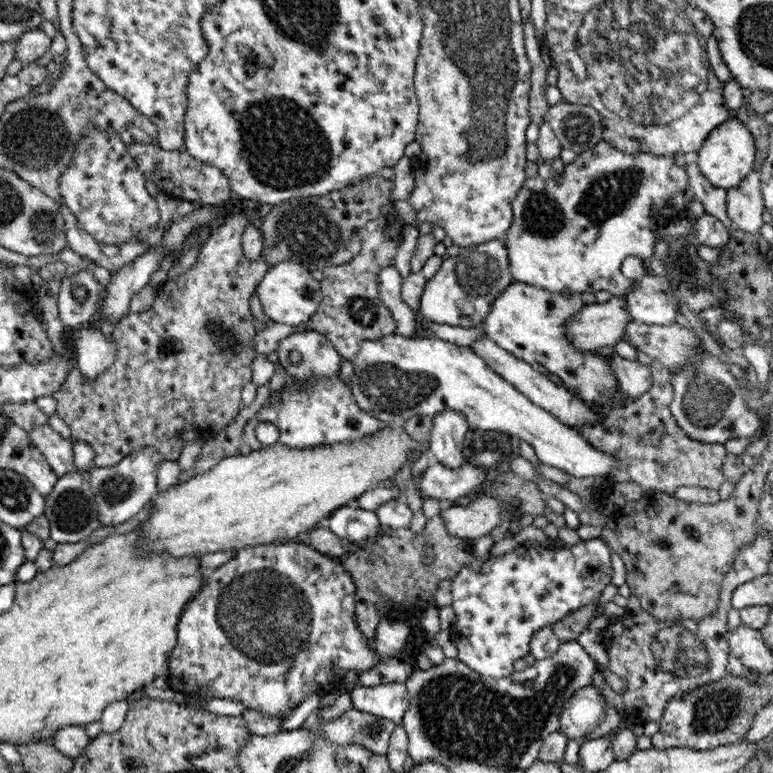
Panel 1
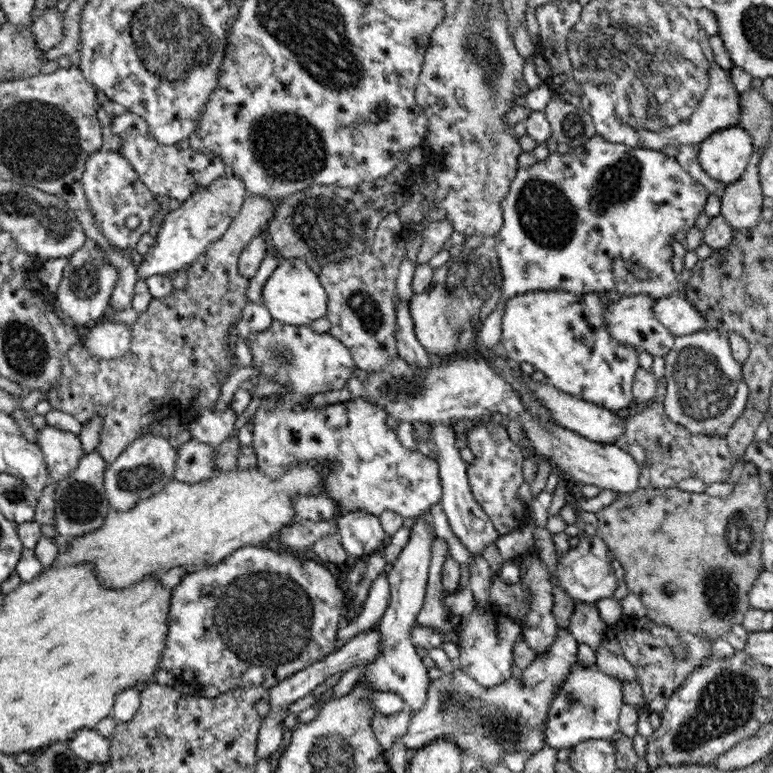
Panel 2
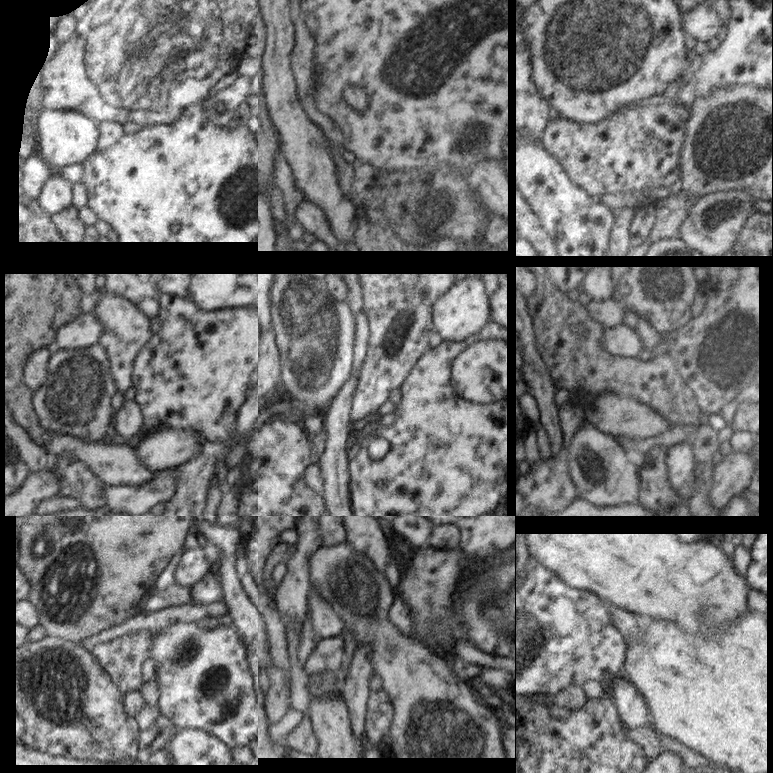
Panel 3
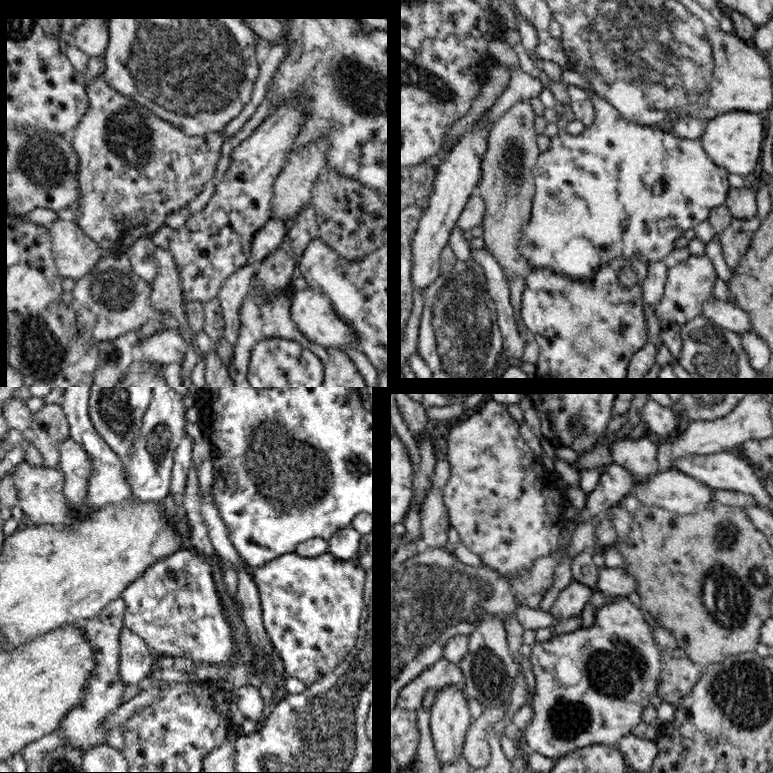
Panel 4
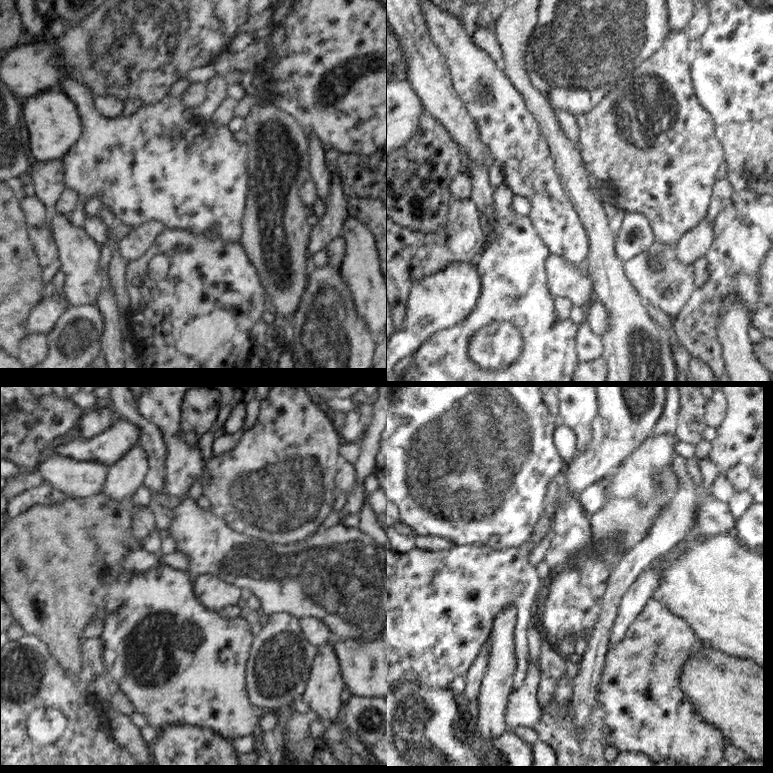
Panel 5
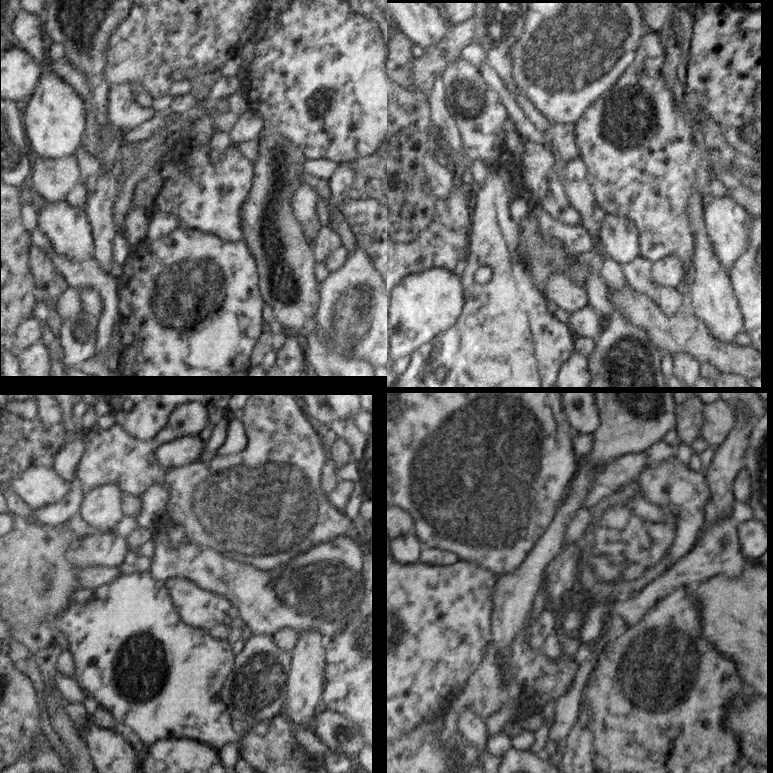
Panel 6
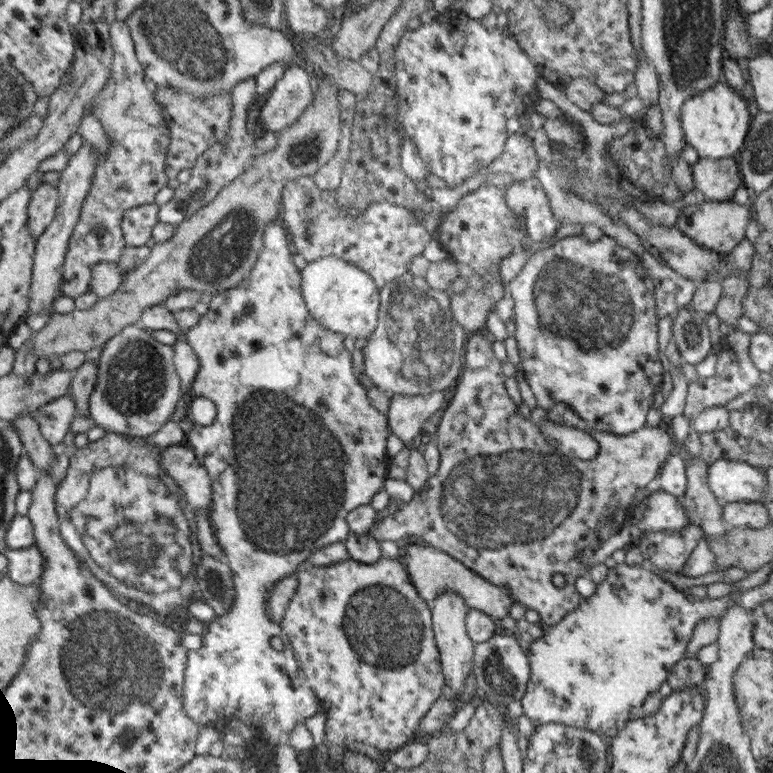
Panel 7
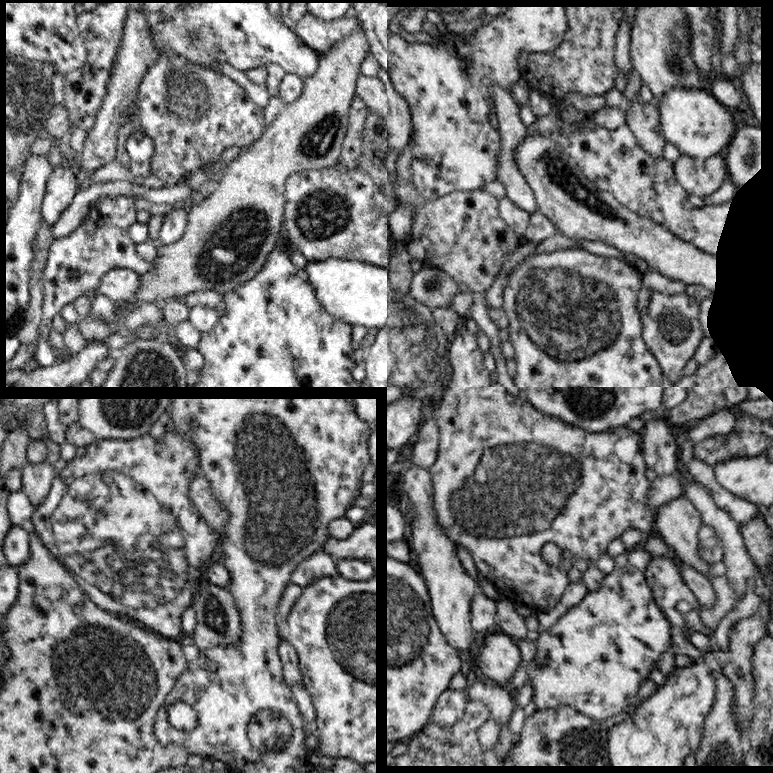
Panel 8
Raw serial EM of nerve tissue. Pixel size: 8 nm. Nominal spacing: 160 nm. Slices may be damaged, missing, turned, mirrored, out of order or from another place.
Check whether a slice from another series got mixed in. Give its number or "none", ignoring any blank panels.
none

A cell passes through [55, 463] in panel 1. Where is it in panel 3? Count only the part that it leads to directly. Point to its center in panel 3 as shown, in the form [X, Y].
[680, 457]

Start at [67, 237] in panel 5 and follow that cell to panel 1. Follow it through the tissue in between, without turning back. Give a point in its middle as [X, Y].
[601, 325]

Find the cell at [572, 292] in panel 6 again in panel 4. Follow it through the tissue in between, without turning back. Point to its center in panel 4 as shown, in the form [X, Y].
[233, 293]

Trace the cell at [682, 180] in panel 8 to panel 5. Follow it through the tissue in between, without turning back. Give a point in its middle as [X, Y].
[48, 182]

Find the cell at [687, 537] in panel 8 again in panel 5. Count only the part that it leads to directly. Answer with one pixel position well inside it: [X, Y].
[123, 477]

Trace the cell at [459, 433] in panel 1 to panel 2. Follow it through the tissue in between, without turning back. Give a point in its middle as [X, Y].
[468, 522]

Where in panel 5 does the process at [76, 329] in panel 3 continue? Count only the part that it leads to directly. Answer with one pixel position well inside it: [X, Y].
[41, 318]

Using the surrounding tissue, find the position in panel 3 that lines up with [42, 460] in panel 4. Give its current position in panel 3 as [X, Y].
[700, 471]

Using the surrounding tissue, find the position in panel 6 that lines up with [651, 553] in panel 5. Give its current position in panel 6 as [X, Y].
[655, 566]

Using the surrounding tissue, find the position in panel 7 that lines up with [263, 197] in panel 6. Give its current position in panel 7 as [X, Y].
[509, 208]

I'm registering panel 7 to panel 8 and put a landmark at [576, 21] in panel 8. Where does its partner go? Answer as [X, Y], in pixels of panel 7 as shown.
[588, 14]

